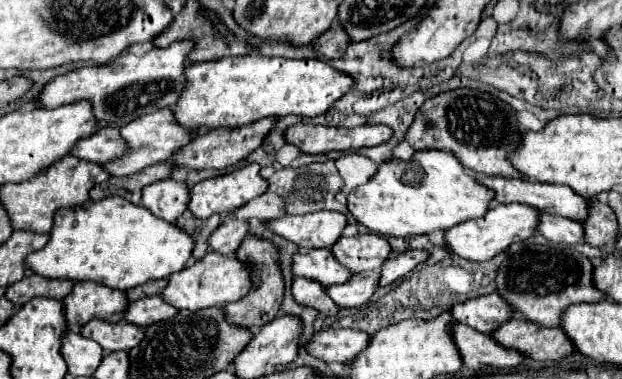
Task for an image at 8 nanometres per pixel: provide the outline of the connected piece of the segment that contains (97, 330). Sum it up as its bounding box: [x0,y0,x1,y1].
[80,319,144,353]

